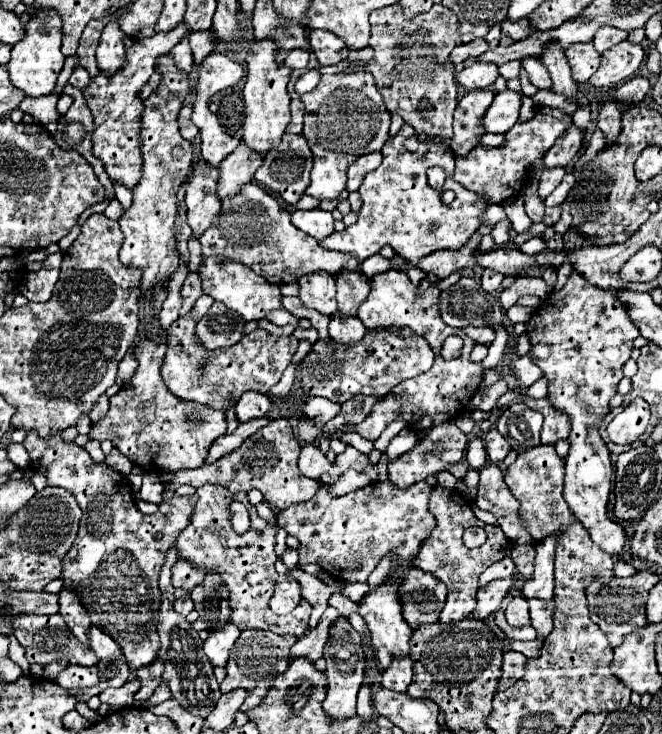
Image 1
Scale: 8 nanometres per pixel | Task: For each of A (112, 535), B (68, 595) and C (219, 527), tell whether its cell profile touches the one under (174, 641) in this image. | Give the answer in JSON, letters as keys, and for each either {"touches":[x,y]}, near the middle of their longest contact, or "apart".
{"A":{"touches":[159,599]},"B":"apart","C":{"touches":[177,550]}}

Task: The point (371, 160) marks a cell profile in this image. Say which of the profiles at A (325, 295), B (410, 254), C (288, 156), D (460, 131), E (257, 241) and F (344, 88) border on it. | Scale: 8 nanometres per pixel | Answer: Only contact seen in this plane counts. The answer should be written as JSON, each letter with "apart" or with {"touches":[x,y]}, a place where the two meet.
{"A":"apart","B":{"touches":[371,170]},"C":"apart","D":"apart","E":"apart","F":{"touches":[353,162]}}

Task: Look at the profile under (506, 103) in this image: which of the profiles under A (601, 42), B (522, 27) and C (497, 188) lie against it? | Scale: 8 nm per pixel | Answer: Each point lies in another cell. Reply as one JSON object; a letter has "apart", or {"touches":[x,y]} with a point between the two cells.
{"A":"apart","B":"apart","C":{"touches":[511,127]}}

